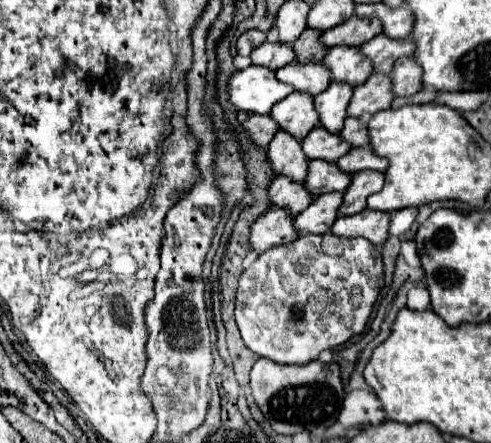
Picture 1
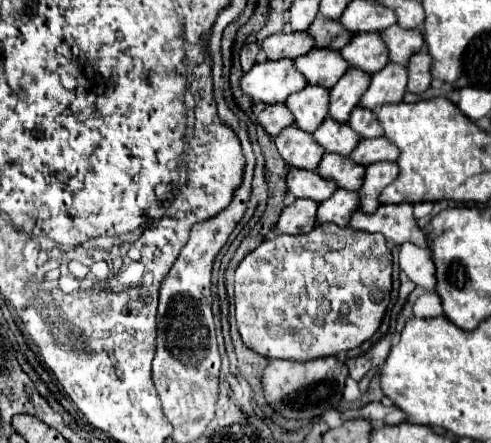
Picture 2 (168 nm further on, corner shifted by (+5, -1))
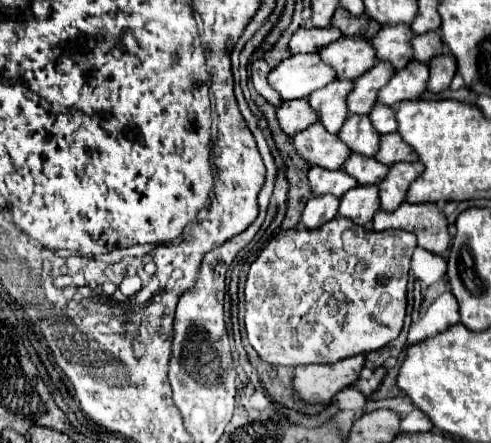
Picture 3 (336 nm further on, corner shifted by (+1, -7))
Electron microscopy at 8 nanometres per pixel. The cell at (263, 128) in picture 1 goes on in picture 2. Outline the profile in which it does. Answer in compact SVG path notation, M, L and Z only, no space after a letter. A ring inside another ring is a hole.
M276 104L276 106L256 106L254 114L258 116L258 122L262 124L262 128L274 138L276 134L280 134L282 128L294 124L294 118L290 114L290 110L284 108L284 104Z

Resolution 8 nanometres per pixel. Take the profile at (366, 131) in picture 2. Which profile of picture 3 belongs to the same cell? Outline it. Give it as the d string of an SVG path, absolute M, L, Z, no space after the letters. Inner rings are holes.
M376 102L374 110L370 112L370 120L380 134L390 134L390 132L396 132L396 128L398 128L396 110L392 106L384 106L384 104Z

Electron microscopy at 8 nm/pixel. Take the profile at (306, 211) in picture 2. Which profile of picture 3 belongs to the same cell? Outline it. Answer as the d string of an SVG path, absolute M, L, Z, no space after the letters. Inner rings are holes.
M324 194L324 196L312 196L304 208L302 214L302 224L308 228L318 228L320 224L336 218L338 214L338 206L340 206L340 198L332 196L332 194Z

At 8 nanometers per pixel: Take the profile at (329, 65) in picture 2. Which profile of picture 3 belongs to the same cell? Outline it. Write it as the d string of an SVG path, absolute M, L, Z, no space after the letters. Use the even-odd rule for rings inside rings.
M342 36L322 48L320 56L336 68L340 80L356 80L378 62L372 42L364 36Z

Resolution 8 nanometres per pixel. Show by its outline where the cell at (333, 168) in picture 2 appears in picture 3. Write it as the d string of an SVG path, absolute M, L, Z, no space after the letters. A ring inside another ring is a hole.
M352 154L350 160L344 164L344 170L358 180L358 184L380 184L388 174L390 166L378 162L376 158L368 158L362 154Z

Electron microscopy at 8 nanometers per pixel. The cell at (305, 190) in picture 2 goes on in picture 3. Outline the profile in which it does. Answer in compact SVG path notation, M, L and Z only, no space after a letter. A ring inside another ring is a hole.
M312 166L308 178L310 178L310 186L314 194L342 196L350 188L358 186L358 182L344 170L326 170L322 166Z

